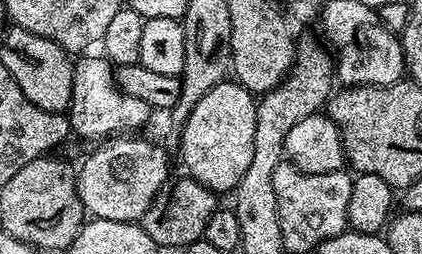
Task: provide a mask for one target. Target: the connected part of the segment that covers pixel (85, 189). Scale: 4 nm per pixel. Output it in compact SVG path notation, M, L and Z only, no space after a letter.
M110 137L105 140L79 167L76 167L78 196L83 212L96 219L138 223L144 217L148 205L161 187L166 186L170 171L168 152L149 139L134 137Z

